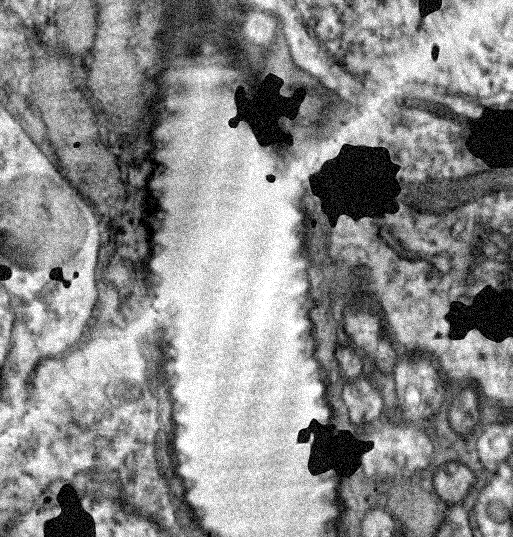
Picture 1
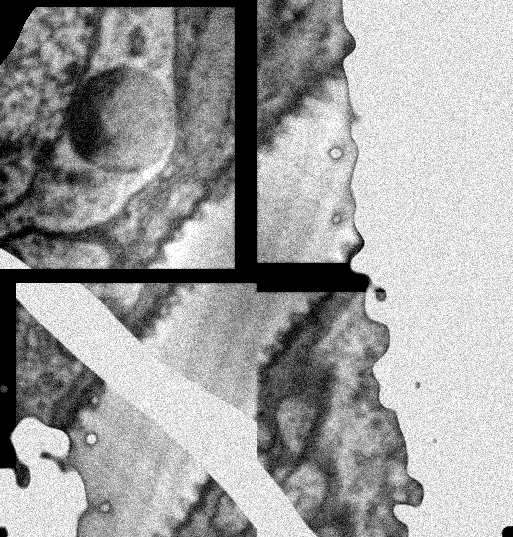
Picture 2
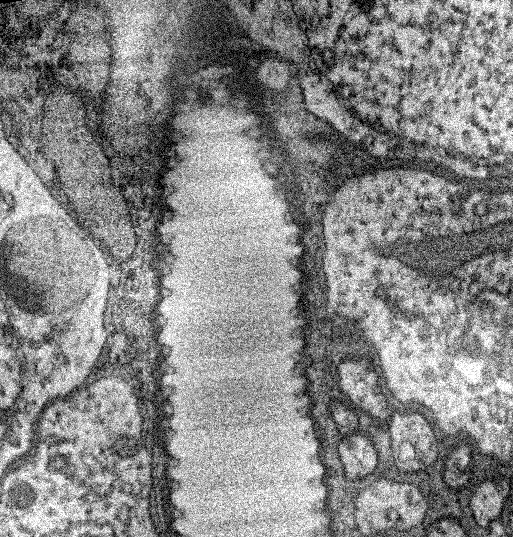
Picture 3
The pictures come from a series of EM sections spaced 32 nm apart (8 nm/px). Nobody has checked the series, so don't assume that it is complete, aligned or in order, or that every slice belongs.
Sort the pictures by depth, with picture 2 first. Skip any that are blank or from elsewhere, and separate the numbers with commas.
2, 3, 1

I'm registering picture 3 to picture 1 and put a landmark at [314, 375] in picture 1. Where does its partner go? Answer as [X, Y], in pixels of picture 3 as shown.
[309, 433]

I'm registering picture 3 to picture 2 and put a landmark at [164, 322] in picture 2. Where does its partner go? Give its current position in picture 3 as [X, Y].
[175, 417]

